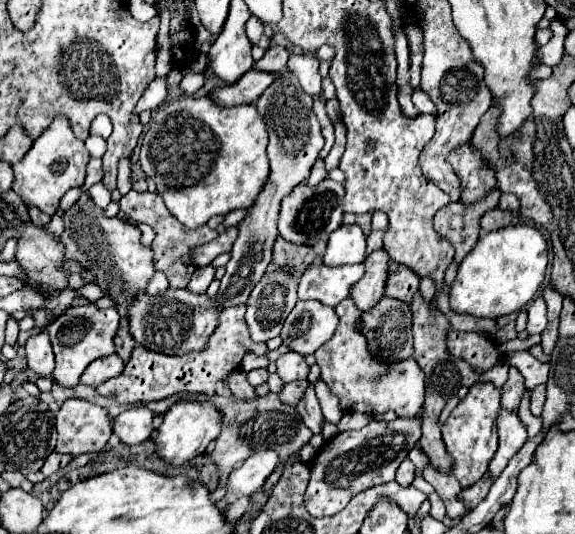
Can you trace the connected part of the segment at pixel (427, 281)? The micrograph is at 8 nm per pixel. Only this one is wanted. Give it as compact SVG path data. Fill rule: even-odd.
M421 278L419 291L423 299L430 302L435 294L435 286L431 278Z

